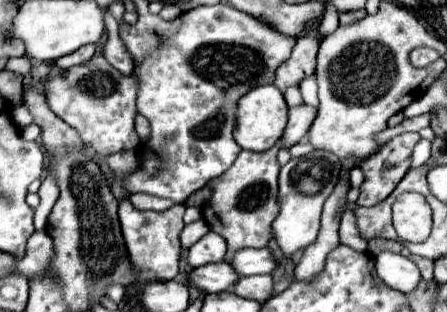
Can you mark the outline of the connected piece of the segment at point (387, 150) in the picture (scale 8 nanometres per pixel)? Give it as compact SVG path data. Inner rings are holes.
M400 134L380 146L376 154L360 164L366 176L362 184L362 194L358 198L360 206L374 206L396 188L396 184L410 168L412 150L418 140L420 134Z

